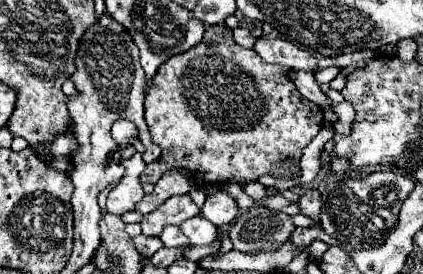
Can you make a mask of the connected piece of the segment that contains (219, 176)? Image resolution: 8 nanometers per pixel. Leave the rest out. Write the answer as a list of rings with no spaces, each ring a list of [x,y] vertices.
[[[218,25],[206,29],[200,45],[170,57],[158,69],[144,107],[152,141],[162,147],[162,153],[151,167],[146,167],[140,177],[142,183],[156,183],[170,169],[186,169],[198,187],[220,183],[238,183],[242,187],[244,181],[258,181],[262,175],[272,175],[274,165],[288,157],[294,161],[294,179],[298,179],[302,175],[298,165],[302,149],[322,129],[322,109],[298,95],[290,79],[290,69],[262,61],[254,49],[244,49],[234,43],[228,27]]]

